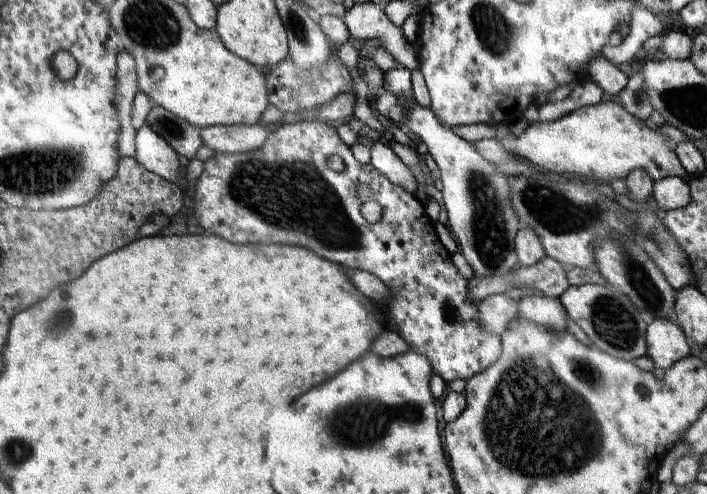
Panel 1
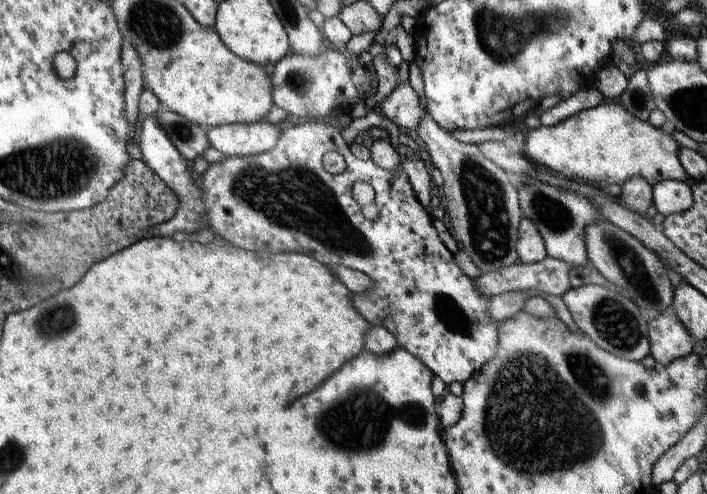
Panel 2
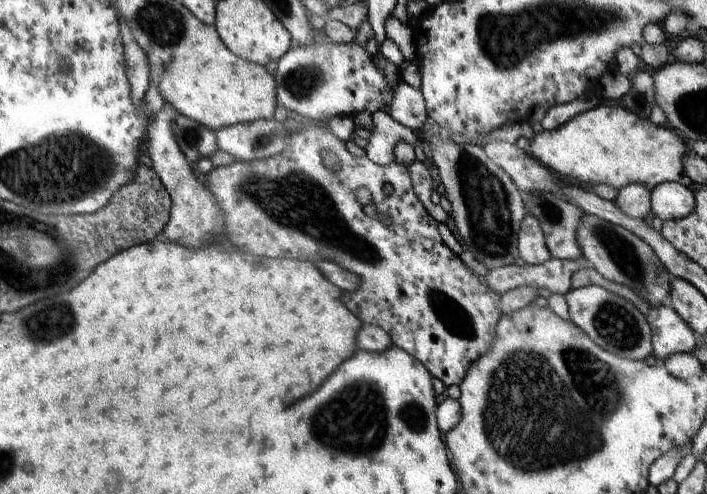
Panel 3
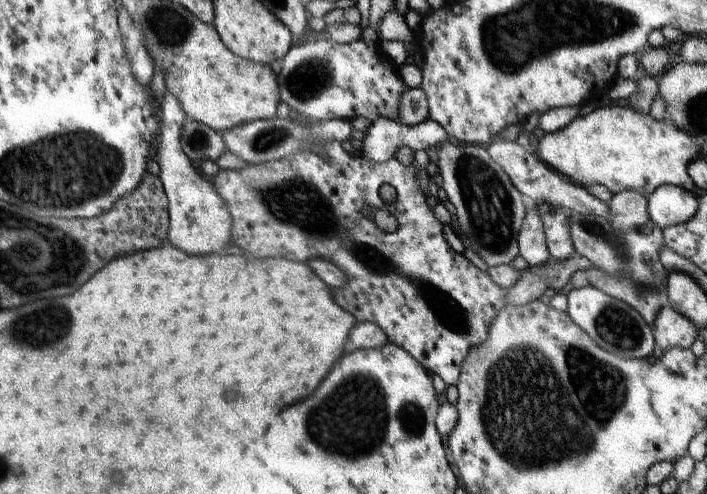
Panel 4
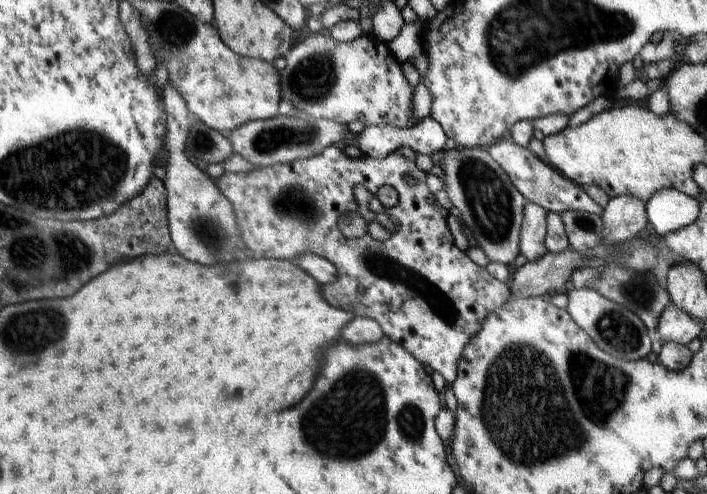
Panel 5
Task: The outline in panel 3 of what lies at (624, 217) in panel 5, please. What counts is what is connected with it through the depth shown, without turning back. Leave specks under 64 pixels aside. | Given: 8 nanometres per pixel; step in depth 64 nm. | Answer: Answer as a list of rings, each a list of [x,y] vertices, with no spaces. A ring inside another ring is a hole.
[[[631,183],[619,190],[615,204],[627,216],[648,220],[651,211],[651,192],[639,183]]]

